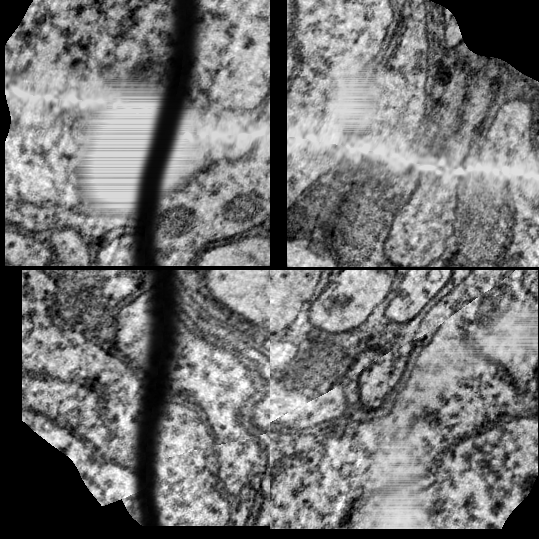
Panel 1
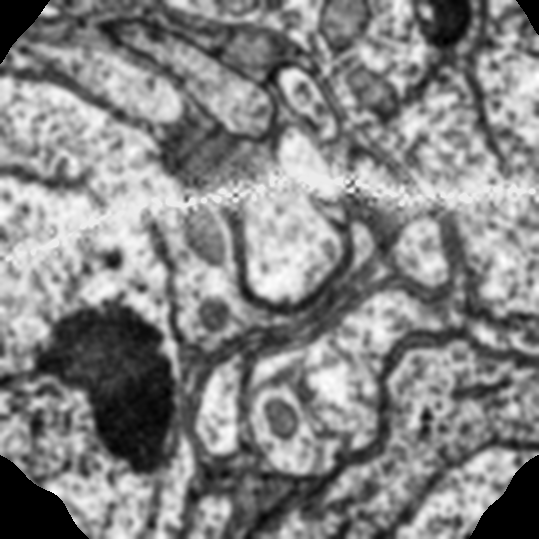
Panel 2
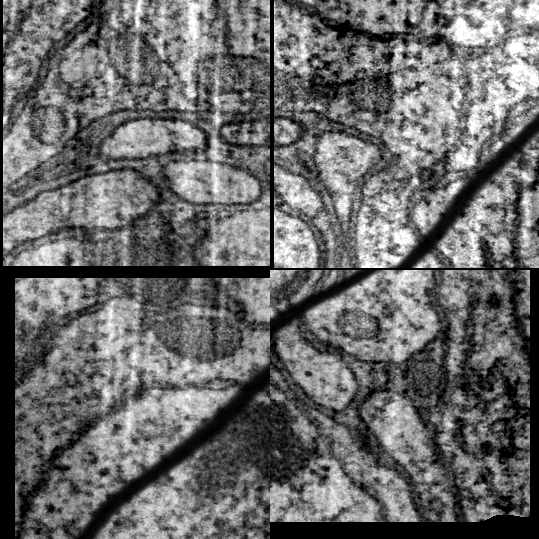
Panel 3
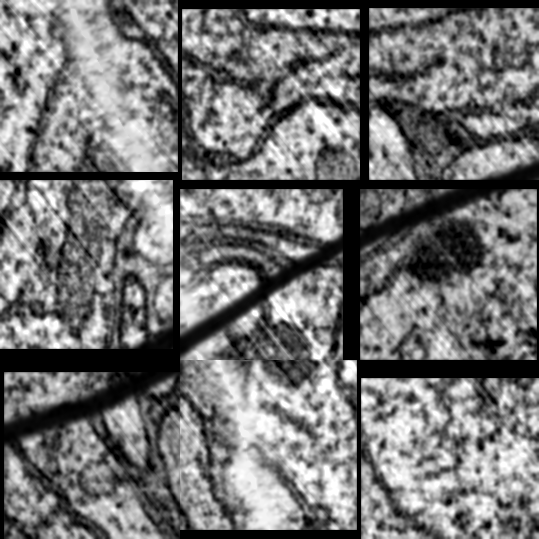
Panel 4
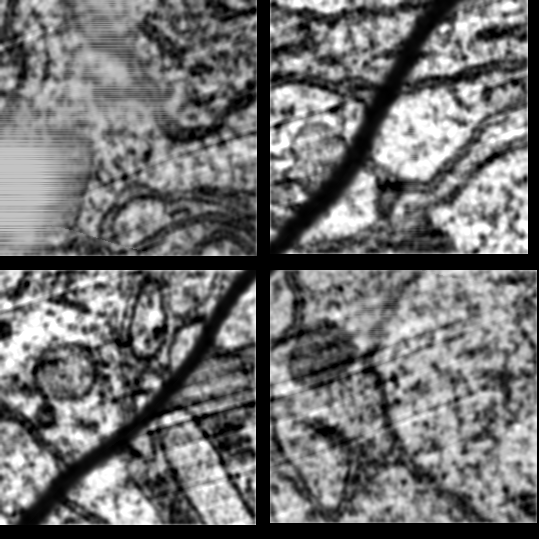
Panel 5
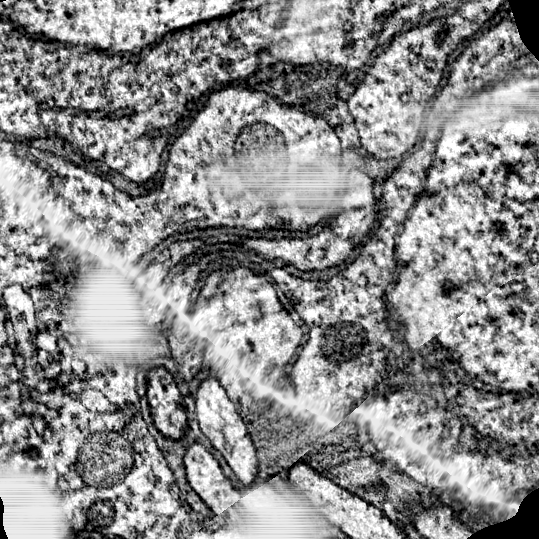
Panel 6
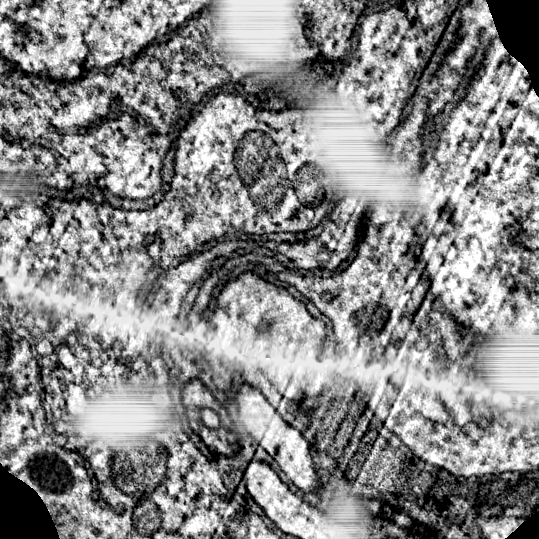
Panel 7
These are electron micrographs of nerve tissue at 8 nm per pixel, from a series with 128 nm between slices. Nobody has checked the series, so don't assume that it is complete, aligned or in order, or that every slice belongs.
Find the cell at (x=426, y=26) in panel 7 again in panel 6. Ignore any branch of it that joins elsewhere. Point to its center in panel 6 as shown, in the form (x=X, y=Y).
(x=388, y=107)

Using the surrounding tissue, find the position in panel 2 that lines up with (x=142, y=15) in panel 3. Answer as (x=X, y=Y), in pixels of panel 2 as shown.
(x=384, y=9)

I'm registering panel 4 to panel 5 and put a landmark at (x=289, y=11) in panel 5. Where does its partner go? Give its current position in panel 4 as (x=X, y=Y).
(x=311, y=31)

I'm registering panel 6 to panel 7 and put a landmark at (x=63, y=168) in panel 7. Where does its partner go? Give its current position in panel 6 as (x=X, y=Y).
(x=70, y=146)

